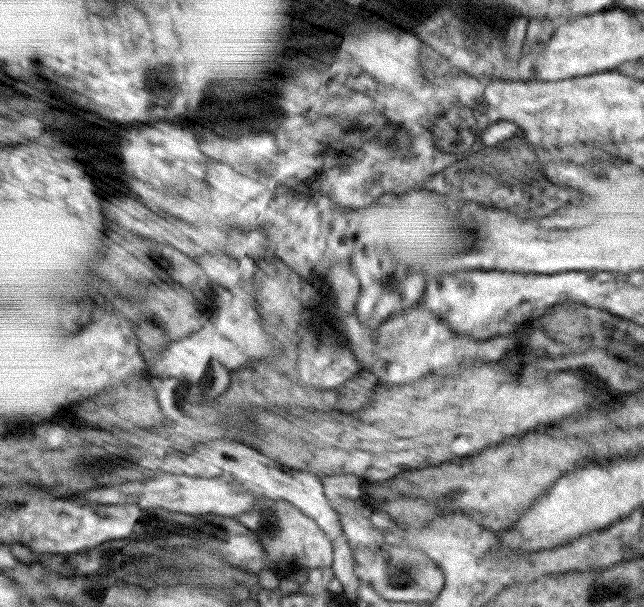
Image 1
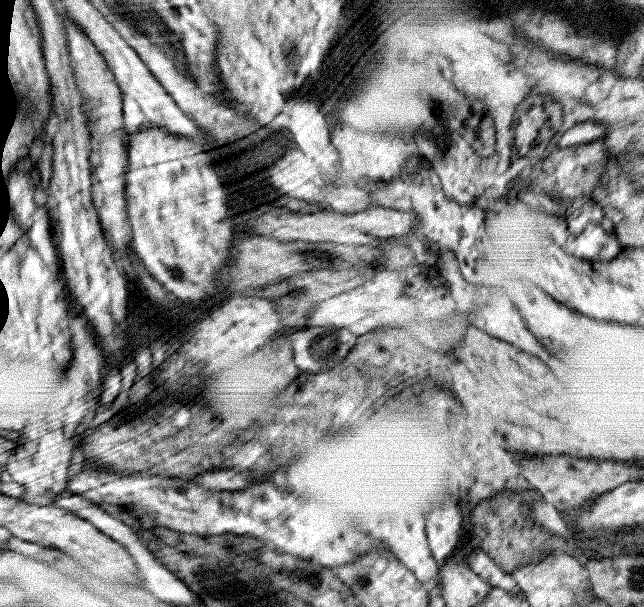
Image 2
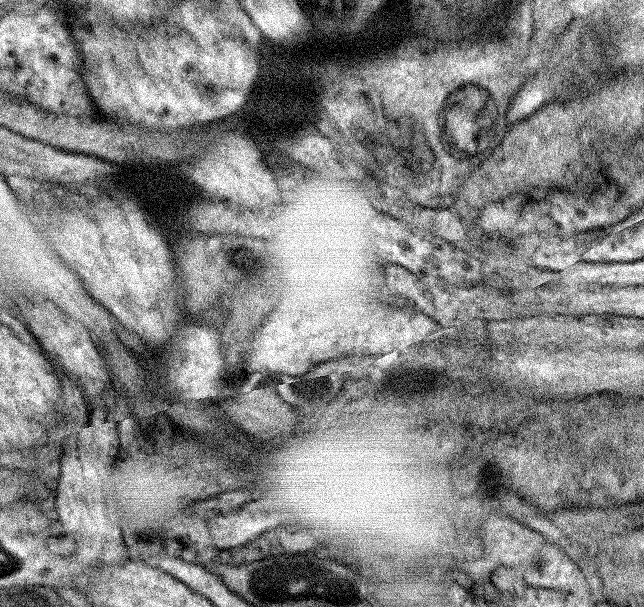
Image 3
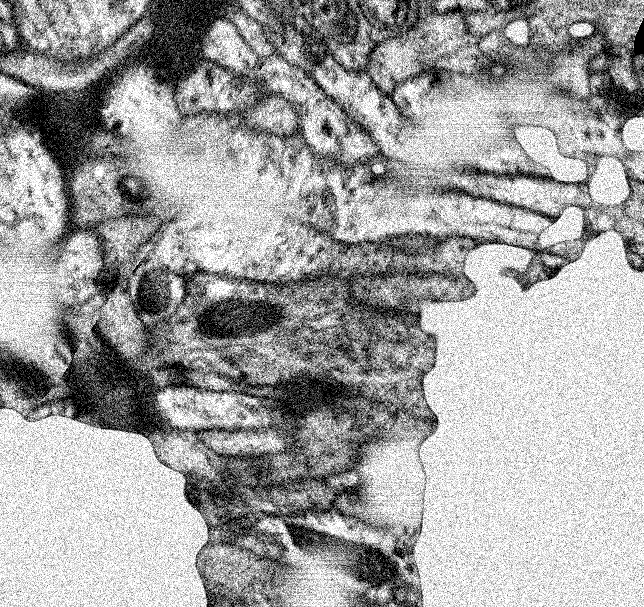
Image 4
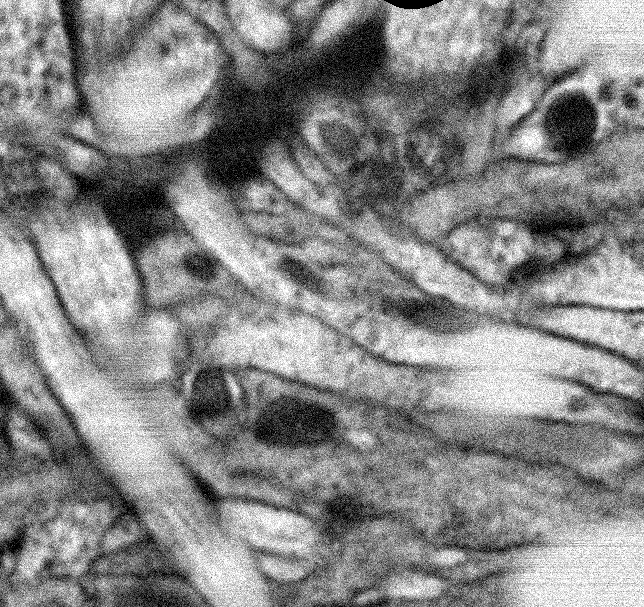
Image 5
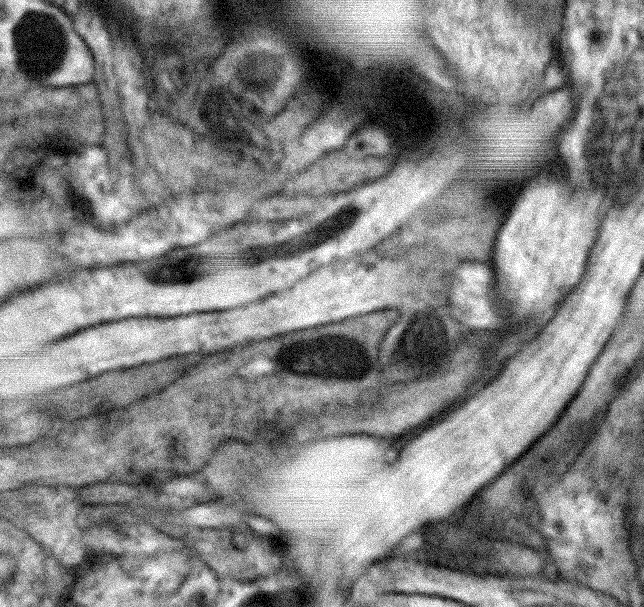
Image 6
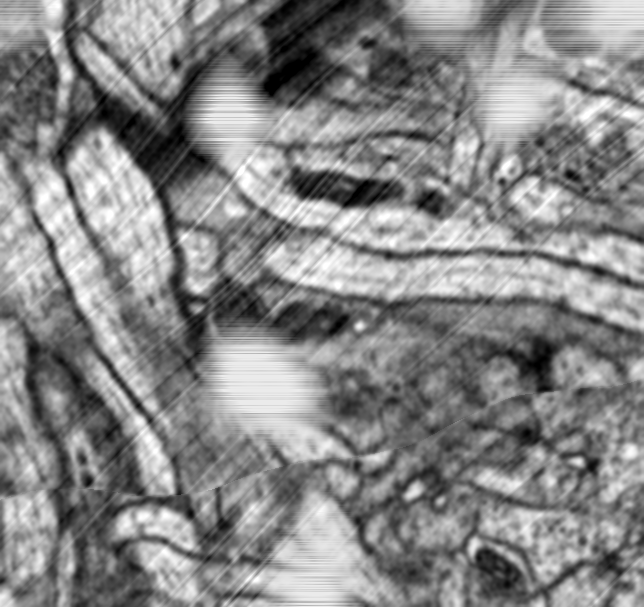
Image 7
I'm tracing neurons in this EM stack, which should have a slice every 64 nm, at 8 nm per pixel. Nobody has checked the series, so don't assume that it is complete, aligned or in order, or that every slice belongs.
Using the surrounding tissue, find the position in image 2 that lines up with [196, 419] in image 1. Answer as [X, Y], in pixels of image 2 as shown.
[311, 393]

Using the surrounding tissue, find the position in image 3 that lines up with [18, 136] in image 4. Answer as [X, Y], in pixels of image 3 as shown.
[111, 220]

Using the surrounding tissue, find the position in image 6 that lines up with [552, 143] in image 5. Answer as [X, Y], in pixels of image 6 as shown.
[55, 64]

